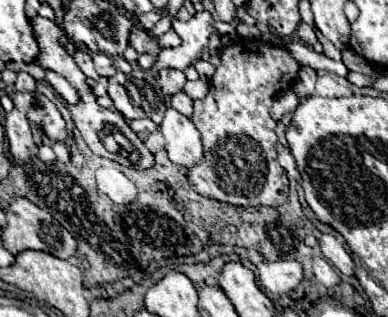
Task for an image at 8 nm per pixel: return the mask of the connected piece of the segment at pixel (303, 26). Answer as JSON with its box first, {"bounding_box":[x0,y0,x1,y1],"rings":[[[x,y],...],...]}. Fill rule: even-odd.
{"bounding_box":[297,23,317,45],"rings":[[[299,23],[297,35],[299,35],[299,39],[301,39],[305,45],[315,45],[315,43],[317,43],[317,37],[315,37],[313,27],[309,27],[307,23]]]}

